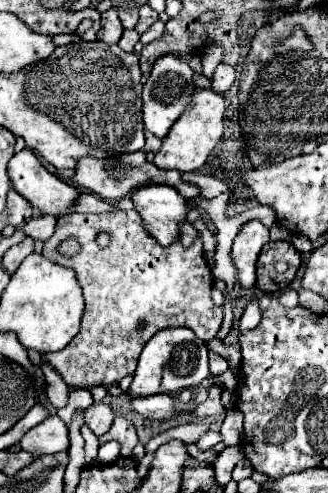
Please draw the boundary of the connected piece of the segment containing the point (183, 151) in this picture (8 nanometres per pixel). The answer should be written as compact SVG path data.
M197 88L191 98L191 108L187 108L187 112L183 112L183 116L179 116L179 120L171 126L153 162L163 170L179 170L179 172L199 170L223 136L223 112L225 112L225 100L221 94Z

